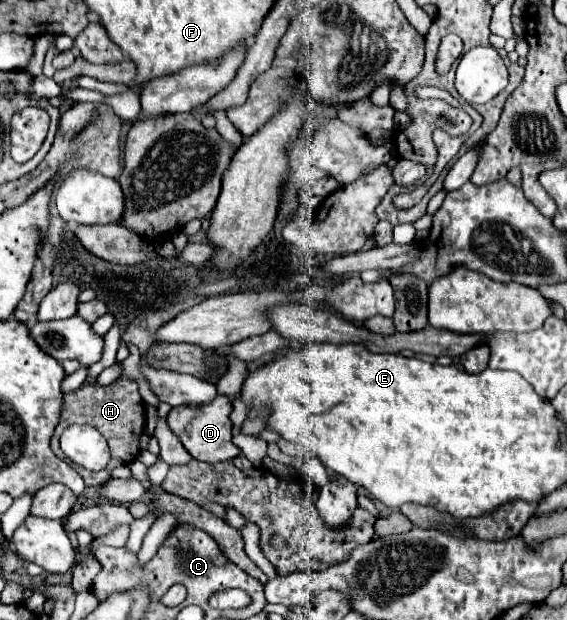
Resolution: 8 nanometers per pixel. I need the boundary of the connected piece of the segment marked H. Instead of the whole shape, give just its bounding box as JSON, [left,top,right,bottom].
[51,377,145,487]

